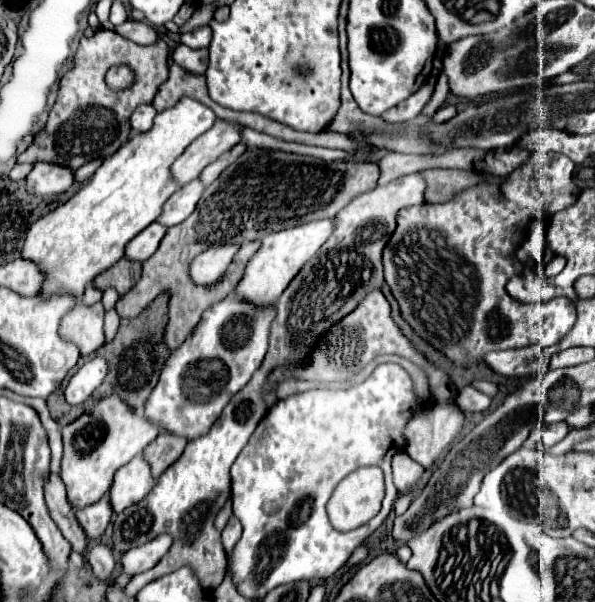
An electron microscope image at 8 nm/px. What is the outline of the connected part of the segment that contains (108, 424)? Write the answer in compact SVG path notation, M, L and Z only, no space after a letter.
M118 396L100 398L92 410L78 416L72 424L62 428L64 438L64 458L62 458L62 482L66 484L68 502L74 510L100 500L112 486L112 476L134 456L142 454L144 448L158 436L158 424L150 424L144 412L136 412L118 400Z

